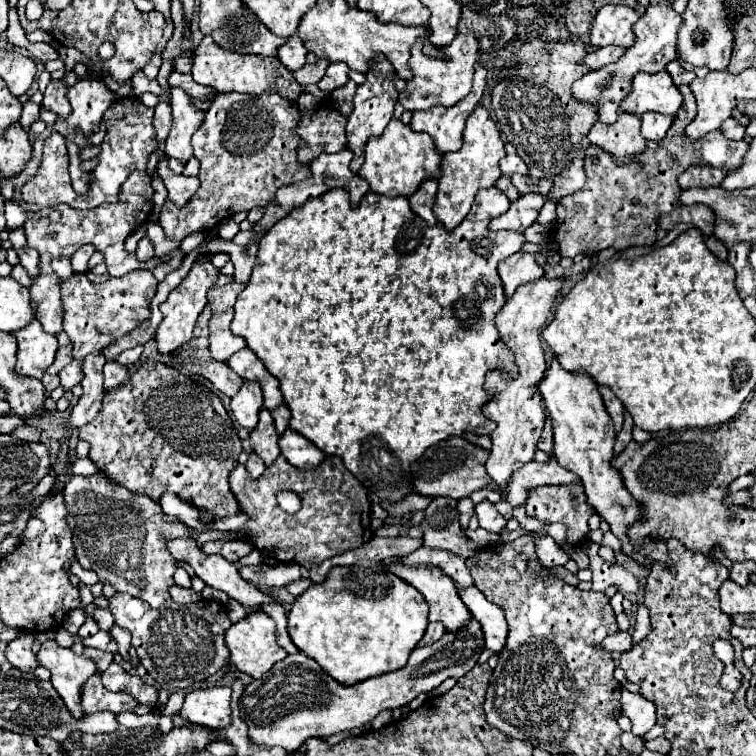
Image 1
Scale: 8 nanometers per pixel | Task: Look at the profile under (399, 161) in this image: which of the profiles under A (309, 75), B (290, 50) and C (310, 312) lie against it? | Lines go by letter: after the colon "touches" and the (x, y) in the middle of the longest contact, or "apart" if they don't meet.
A: apart
B: apart
C: touches (388, 196)

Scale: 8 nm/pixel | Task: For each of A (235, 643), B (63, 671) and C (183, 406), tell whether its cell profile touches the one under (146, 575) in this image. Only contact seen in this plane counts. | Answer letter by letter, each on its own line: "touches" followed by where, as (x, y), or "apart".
A: apart
B: apart
C: touches (134, 492)

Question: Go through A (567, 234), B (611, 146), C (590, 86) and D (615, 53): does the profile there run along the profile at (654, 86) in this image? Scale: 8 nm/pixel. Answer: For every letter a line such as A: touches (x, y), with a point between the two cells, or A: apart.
A: touches (678, 90)
B: touches (630, 112)
C: touches (632, 79)
D: apart

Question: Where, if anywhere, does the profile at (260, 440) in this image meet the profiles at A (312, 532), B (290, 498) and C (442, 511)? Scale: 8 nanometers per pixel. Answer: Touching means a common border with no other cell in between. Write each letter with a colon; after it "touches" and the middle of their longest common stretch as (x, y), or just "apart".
A: touches (274, 460)
B: apart
C: apart

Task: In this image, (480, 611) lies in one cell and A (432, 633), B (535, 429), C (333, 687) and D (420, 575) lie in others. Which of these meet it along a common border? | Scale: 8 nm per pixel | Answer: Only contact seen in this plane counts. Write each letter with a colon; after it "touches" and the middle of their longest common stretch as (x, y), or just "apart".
A: apart
B: apart
C: touches (481, 629)
D: touches (462, 600)

